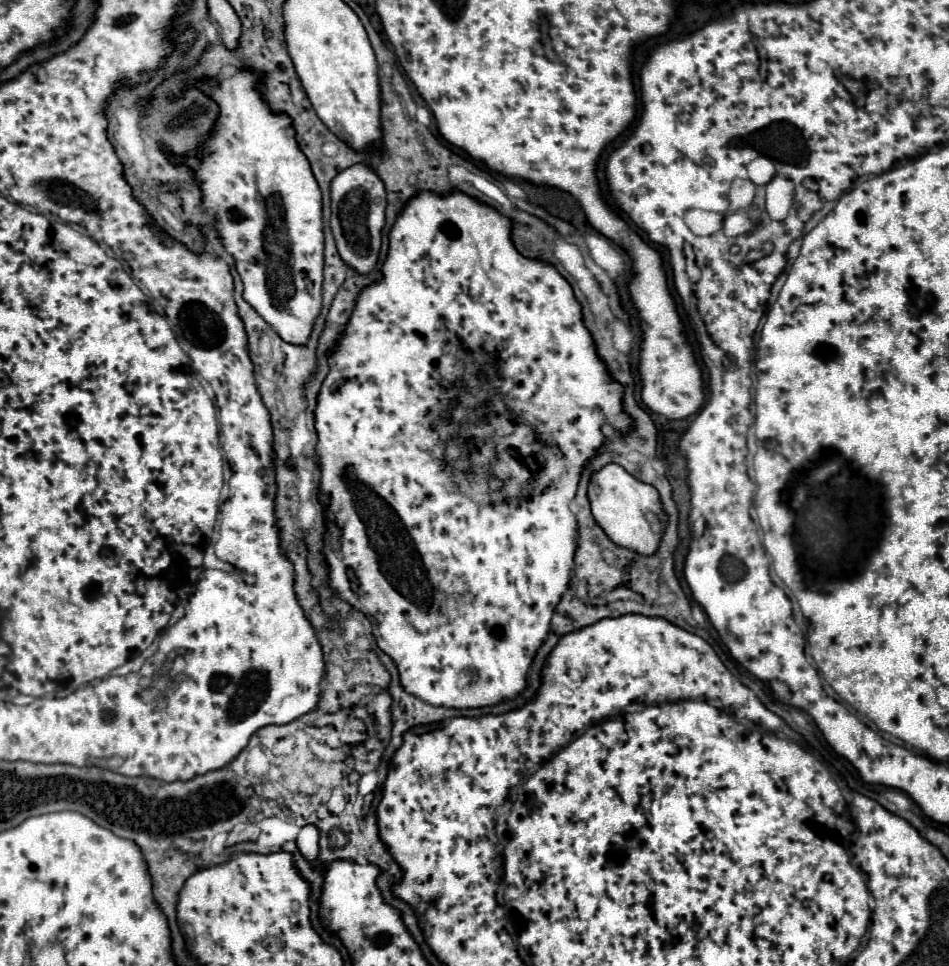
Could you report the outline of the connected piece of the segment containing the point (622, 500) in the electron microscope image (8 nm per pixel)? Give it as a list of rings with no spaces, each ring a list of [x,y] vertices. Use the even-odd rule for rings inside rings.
[[[610,462],[590,476],[588,500],[594,520],[614,544],[638,554],[654,554],[658,538],[662,538],[662,530],[666,528],[666,518],[662,518],[662,506],[658,506],[658,490],[654,490],[654,486],[636,480],[620,464]]]

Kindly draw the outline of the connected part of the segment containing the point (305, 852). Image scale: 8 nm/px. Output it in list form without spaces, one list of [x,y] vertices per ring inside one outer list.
[[[306,824],[300,828],[300,834],[296,838],[298,850],[302,852],[302,856],[310,862],[314,862],[314,858],[318,858],[318,828],[314,824]]]

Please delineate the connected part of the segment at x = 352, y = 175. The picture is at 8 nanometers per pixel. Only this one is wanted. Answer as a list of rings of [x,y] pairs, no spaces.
[[[354,164],[346,168],[332,182],[332,218],[330,228],[336,240],[336,248],[344,264],[348,264],[358,274],[370,274],[380,256],[382,248],[382,228],[386,224],[386,190],[382,180],[362,164]]]

